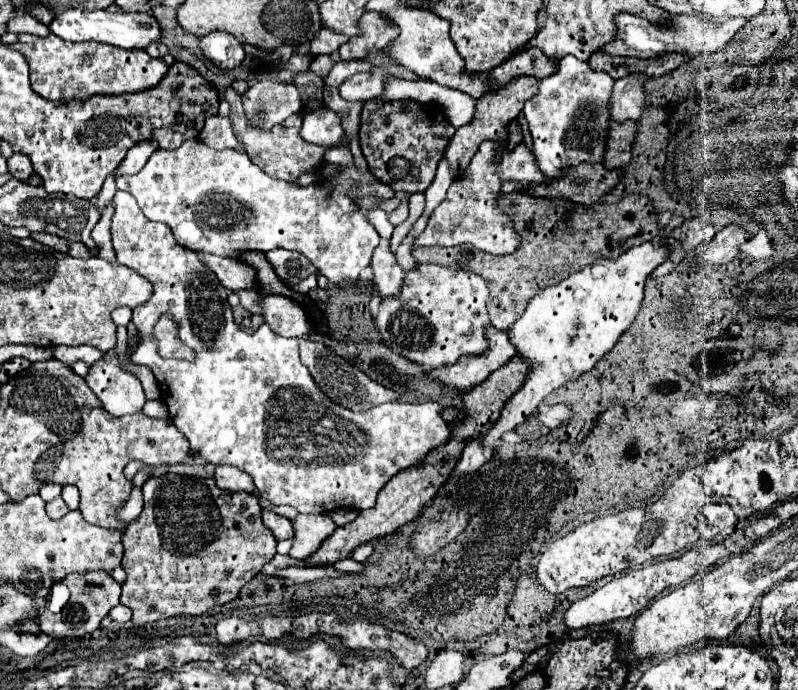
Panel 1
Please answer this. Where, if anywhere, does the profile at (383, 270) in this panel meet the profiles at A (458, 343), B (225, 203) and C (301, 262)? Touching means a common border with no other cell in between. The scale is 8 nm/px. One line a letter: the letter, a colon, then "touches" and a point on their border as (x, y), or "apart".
A: touches (399, 290)
B: touches (372, 252)
C: apart

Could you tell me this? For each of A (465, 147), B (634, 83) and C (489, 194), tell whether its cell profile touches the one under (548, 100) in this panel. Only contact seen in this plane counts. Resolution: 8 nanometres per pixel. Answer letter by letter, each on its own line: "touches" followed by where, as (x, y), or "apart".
A: touches (532, 97)
B: touches (611, 99)
C: touches (538, 164)

